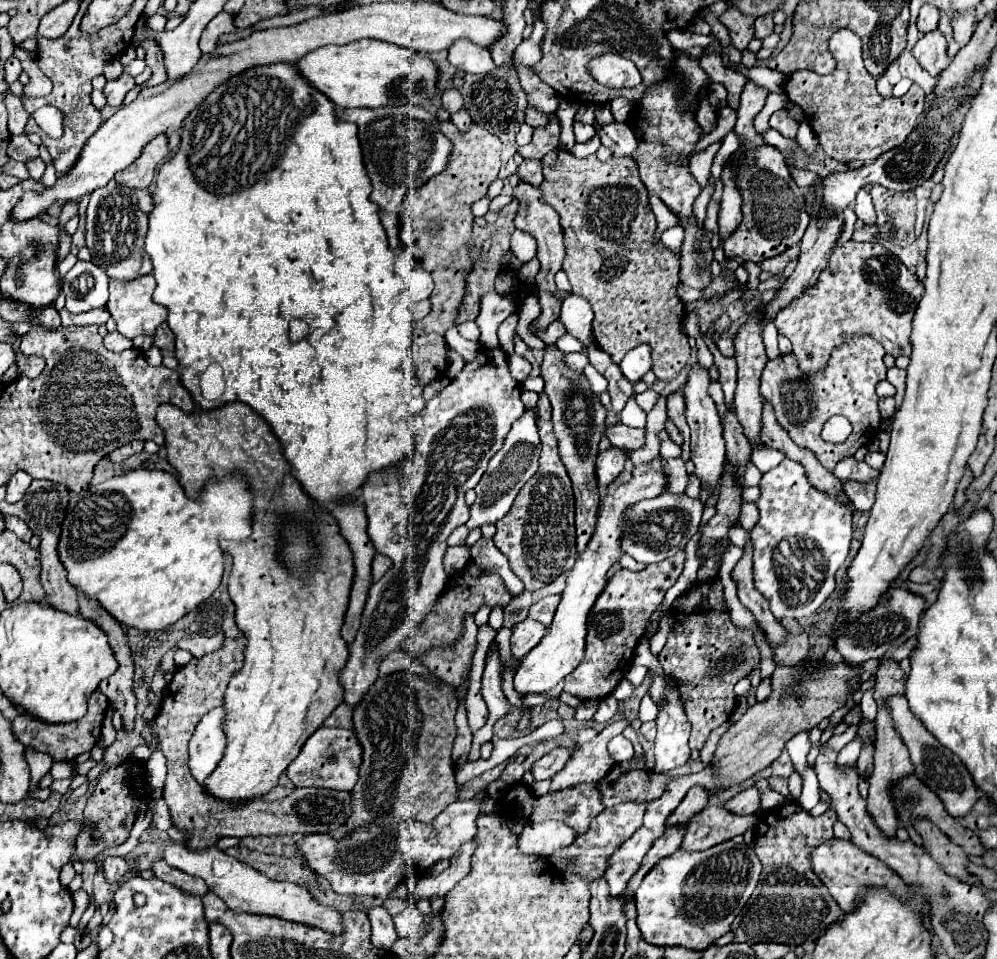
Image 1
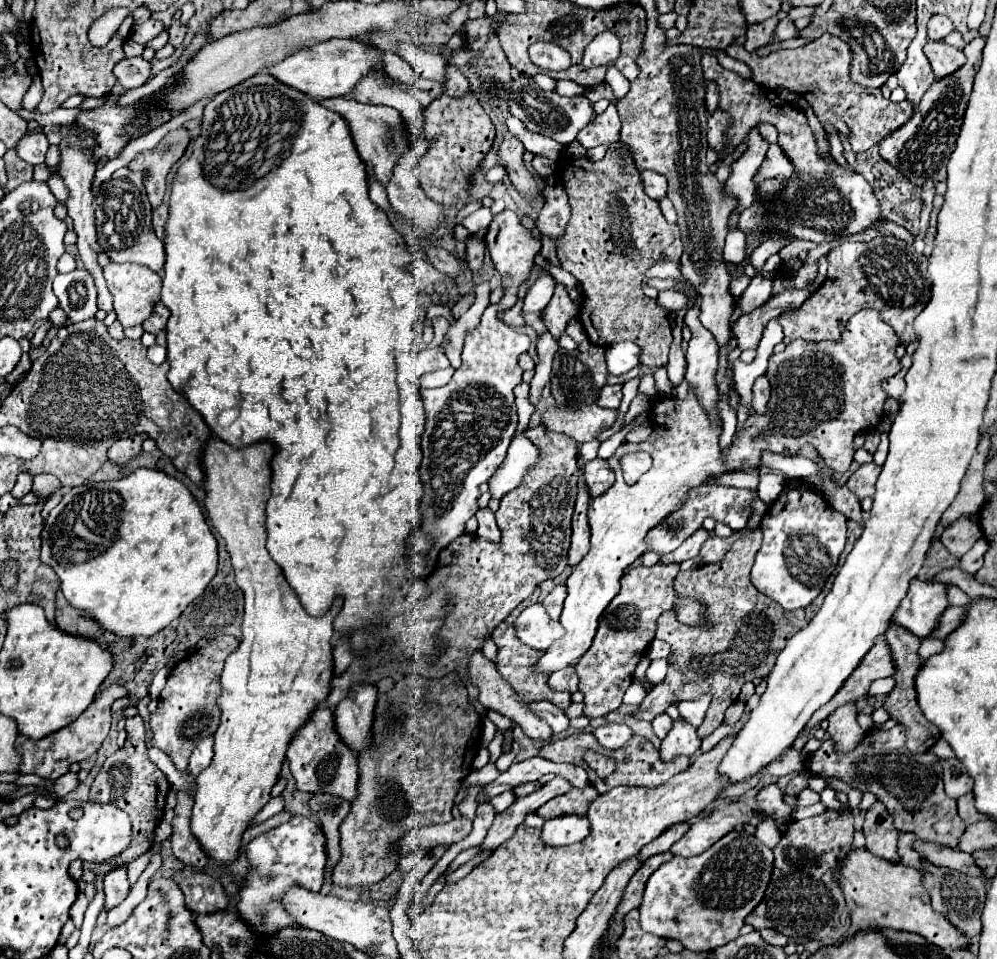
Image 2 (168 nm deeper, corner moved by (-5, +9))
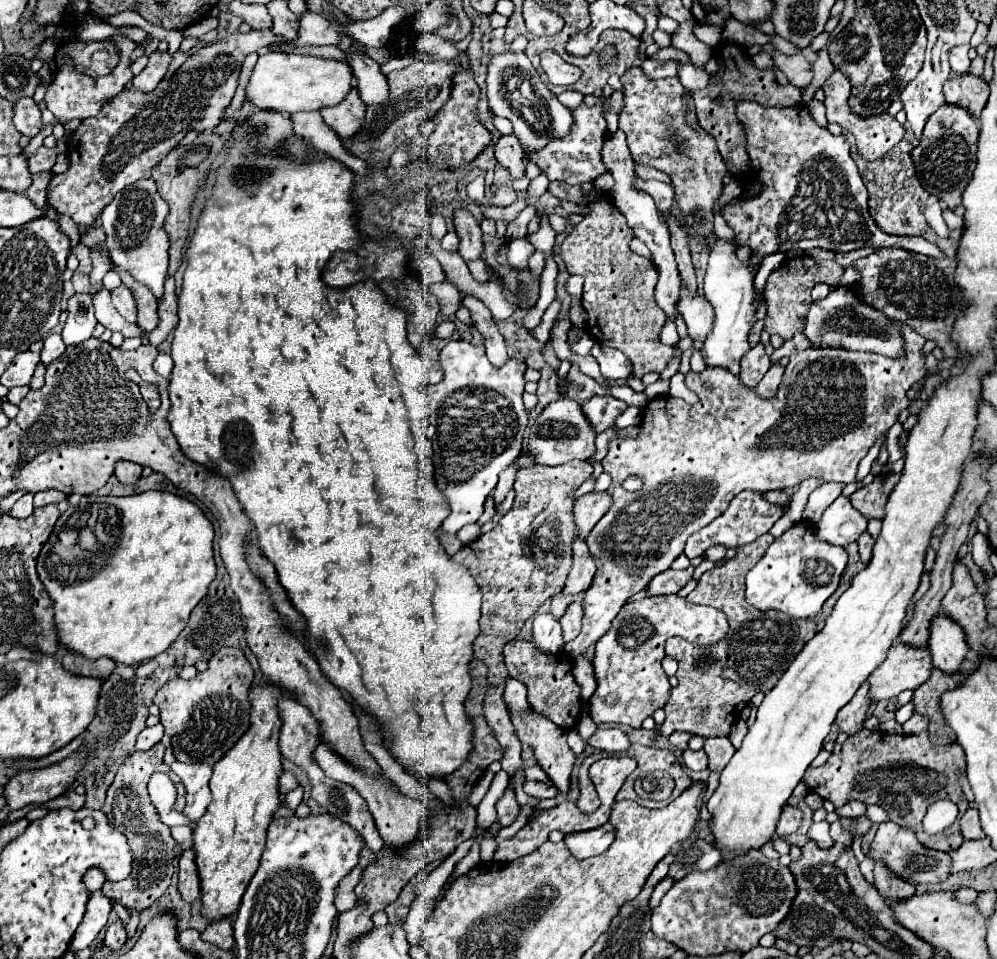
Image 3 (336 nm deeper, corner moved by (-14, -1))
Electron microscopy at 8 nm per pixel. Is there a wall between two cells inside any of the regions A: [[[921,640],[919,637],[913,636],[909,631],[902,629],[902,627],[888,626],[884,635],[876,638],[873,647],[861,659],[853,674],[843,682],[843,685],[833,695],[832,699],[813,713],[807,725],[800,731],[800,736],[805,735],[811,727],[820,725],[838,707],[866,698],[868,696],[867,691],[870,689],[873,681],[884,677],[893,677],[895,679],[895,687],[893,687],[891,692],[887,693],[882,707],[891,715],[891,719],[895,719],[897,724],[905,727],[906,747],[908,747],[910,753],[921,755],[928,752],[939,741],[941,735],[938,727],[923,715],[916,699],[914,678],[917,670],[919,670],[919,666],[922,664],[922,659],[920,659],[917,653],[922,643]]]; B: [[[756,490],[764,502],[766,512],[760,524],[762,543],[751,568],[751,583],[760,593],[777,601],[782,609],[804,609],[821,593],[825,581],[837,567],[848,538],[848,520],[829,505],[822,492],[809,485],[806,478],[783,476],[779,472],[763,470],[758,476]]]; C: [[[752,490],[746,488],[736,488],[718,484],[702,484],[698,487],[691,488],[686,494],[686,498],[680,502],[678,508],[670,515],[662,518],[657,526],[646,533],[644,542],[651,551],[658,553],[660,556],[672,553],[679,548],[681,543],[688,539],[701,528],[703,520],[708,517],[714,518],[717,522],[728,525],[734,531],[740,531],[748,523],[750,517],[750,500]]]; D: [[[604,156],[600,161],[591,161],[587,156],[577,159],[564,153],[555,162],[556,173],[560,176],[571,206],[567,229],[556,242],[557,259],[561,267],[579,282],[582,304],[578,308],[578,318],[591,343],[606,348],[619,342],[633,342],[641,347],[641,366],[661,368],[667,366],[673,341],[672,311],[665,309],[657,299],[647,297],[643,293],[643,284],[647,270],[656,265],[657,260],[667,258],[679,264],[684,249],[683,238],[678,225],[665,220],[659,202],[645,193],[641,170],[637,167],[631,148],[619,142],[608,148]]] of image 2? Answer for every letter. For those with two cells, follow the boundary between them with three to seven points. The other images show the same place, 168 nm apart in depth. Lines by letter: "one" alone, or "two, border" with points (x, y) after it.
A: two, border (883, 636), (893, 663), (892, 676)
B: two, border (784, 476), (780, 493), (773, 502), (765, 507)
C: one
D: one

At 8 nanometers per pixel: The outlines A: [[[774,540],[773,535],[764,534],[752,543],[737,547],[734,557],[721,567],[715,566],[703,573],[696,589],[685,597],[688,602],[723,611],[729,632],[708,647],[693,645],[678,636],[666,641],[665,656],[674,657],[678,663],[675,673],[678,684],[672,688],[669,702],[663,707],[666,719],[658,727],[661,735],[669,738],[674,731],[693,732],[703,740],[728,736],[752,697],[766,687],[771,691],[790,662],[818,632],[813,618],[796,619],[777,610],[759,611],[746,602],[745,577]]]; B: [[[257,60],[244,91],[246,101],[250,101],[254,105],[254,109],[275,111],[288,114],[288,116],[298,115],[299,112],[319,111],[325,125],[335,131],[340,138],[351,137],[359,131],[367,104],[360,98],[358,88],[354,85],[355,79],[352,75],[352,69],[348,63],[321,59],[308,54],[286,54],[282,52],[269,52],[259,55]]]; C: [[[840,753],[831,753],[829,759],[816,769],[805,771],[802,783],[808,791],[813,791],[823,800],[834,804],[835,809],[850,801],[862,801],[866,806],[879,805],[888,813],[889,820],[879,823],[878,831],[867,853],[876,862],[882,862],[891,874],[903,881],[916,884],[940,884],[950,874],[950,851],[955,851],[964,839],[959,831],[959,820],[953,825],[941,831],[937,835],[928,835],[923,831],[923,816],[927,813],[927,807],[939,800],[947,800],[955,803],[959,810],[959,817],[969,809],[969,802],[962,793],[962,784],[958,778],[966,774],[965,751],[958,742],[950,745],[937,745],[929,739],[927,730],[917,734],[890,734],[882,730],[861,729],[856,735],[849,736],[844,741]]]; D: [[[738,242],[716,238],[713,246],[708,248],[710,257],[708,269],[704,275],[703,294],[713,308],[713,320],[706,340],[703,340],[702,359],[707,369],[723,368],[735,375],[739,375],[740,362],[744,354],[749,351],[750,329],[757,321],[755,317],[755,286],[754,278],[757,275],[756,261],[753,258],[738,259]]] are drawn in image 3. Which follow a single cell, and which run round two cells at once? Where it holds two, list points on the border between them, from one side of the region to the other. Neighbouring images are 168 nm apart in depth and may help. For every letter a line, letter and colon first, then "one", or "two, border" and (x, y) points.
A: one
B: two, border (353, 84), (345, 96), (335, 105), (322, 106), (318, 110)
C: two, border (888, 820), (900, 826), (910, 827), (925, 846), (947, 853)
D: one

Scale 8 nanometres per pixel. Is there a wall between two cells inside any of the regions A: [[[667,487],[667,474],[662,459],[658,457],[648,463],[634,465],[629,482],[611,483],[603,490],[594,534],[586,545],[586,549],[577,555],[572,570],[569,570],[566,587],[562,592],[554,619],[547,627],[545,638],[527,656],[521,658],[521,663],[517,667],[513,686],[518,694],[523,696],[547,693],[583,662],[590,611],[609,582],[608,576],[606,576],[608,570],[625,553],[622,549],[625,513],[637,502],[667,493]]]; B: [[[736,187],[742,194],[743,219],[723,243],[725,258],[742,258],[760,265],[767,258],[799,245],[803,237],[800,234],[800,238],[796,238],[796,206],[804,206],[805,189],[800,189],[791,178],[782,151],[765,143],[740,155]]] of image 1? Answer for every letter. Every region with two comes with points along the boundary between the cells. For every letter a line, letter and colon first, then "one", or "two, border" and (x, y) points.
A: one
B: one

